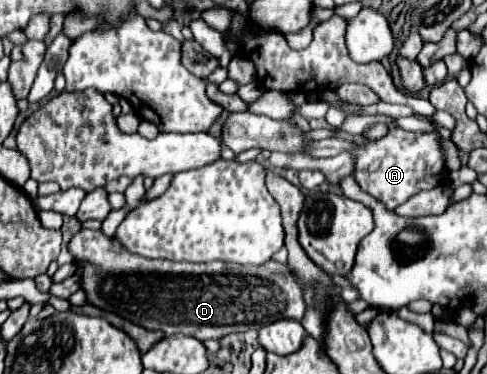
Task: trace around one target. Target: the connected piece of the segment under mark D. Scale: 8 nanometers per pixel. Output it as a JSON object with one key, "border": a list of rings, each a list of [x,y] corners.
{"border":[[[80,230],[68,242],[68,250],[76,268],[82,266],[80,286],[86,292],[90,304],[110,310],[132,324],[138,324],[146,330],[160,330],[164,336],[172,336],[182,332],[186,336],[194,336],[198,340],[208,338],[224,338],[232,332],[248,332],[258,330],[264,324],[274,320],[302,320],[306,304],[302,298],[302,290],[294,284],[290,270],[286,264],[278,264],[268,260],[262,266],[238,266],[238,264],[224,264],[224,262],[206,262],[206,264],[192,264],[192,262],[168,262],[168,260],[148,260],[136,256],[122,248],[122,244],[100,230]]]}

